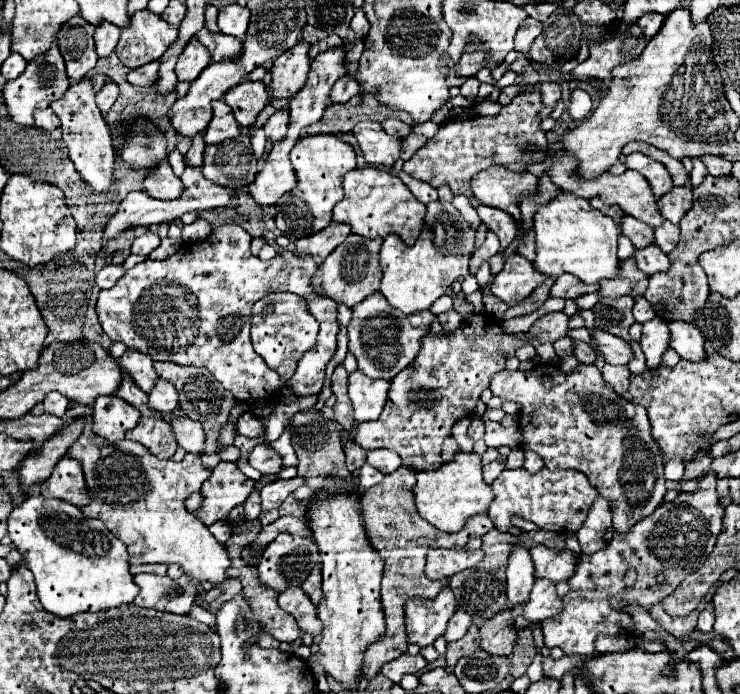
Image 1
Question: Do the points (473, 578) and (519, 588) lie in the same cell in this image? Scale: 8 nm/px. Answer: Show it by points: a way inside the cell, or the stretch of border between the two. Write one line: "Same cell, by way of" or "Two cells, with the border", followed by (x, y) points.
Two cells, with the border (506, 607), (506, 569), (508, 566), (509, 556), (511, 555), (512, 549), (515, 549), (517, 546), (522, 546), (529, 550)

